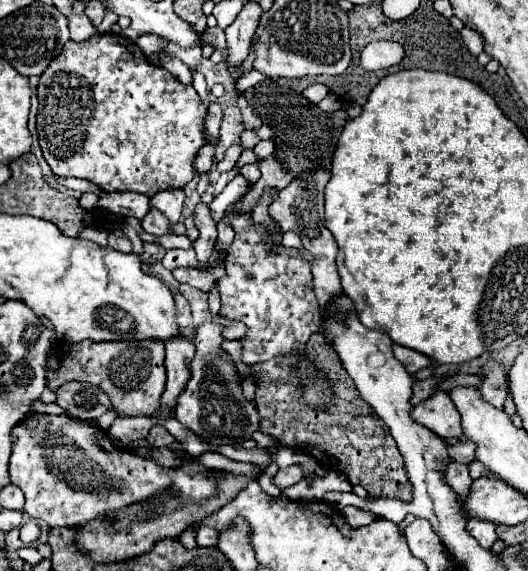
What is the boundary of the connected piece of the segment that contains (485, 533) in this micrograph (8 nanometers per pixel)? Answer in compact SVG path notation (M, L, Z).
M468 522L468 524L466 524L466 530L468 530L468 534L474 536L476 542L478 542L482 548L486 548L486 550L490 550L492 544L498 540L496 524L492 524L492 522Z

